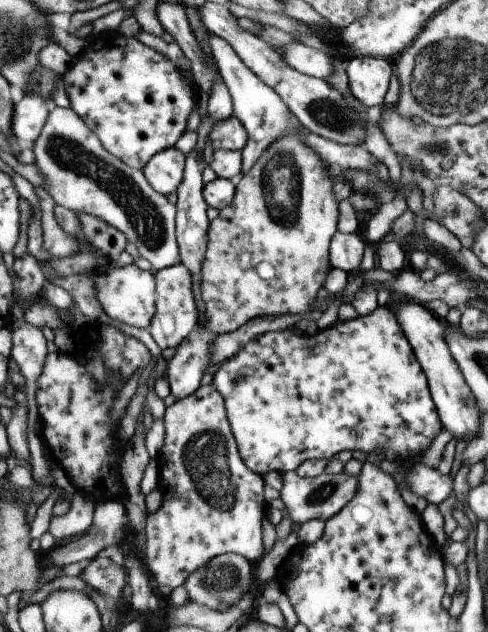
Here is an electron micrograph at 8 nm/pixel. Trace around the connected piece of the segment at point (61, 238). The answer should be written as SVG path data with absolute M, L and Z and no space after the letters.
M35 187L39 199L41 199L41 211L43 211L43 241L48 243L48 251L51 257L68 258L79 251L79 241L71 234L65 232L56 222L54 209L56 203L41 187Z

